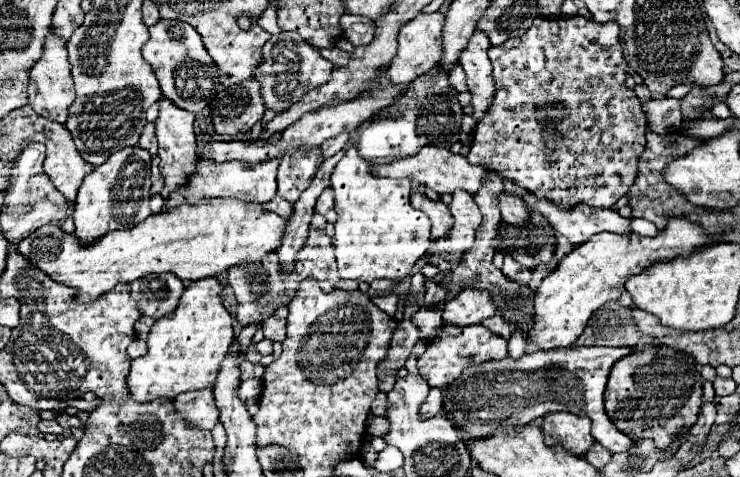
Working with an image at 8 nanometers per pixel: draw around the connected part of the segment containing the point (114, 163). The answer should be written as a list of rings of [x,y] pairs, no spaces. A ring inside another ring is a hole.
[[[122,148],[104,164],[96,166],[82,182],[74,202],[74,234],[82,242],[94,242],[114,228],[132,228],[146,220],[150,212],[150,154],[140,148]]]

